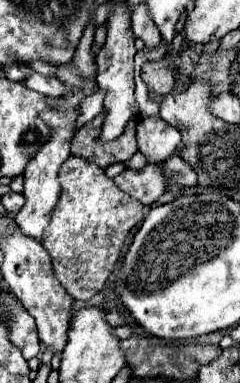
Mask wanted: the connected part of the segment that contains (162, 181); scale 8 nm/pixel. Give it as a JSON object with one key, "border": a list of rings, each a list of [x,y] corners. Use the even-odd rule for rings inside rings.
{"border":[[[146,165],[144,169],[126,169],[114,177],[114,181],[122,191],[138,199],[142,205],[156,203],[166,193],[168,185],[168,177],[158,165]]]}

